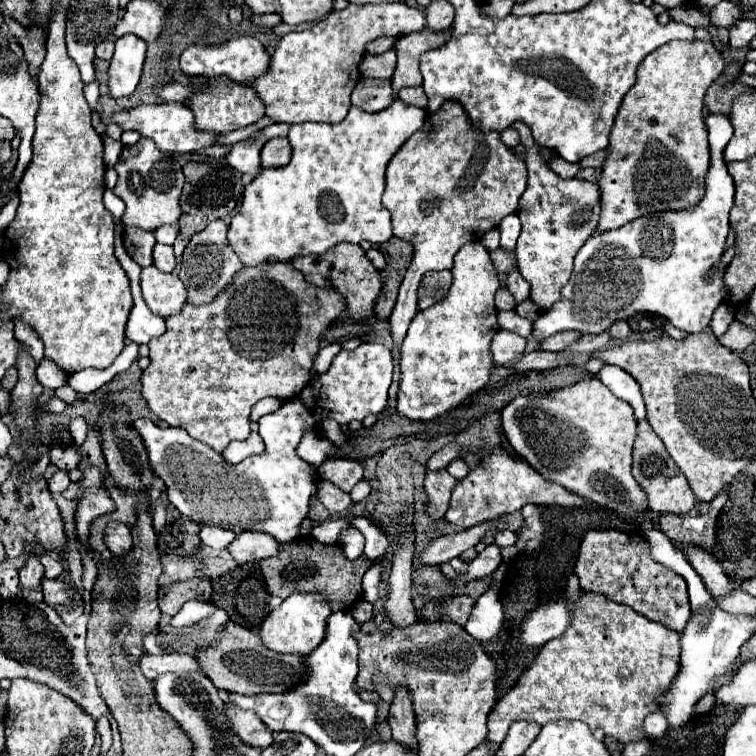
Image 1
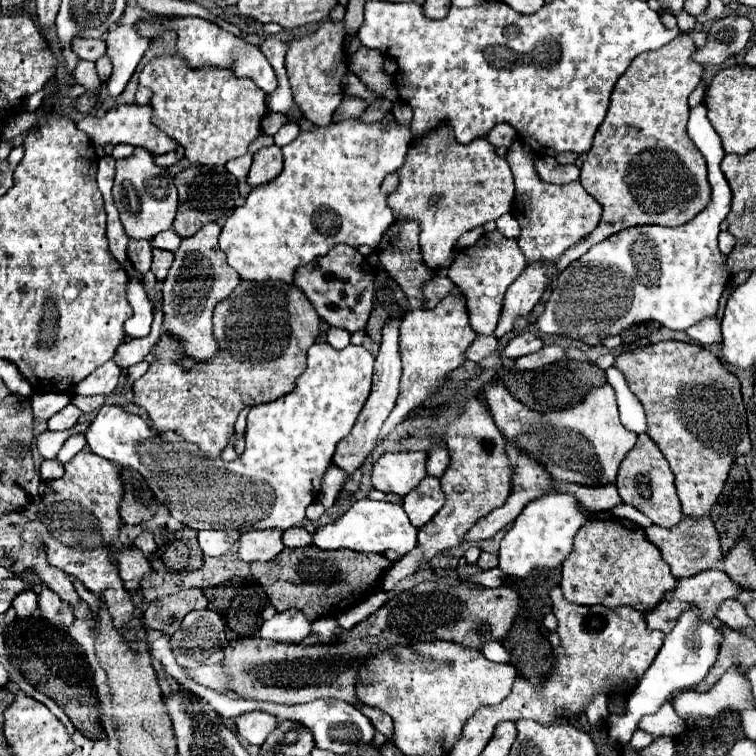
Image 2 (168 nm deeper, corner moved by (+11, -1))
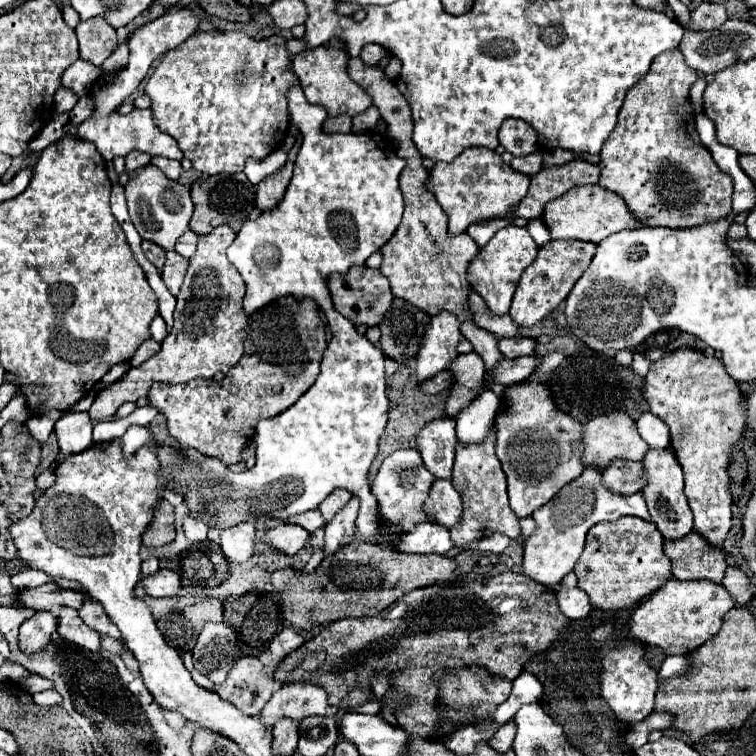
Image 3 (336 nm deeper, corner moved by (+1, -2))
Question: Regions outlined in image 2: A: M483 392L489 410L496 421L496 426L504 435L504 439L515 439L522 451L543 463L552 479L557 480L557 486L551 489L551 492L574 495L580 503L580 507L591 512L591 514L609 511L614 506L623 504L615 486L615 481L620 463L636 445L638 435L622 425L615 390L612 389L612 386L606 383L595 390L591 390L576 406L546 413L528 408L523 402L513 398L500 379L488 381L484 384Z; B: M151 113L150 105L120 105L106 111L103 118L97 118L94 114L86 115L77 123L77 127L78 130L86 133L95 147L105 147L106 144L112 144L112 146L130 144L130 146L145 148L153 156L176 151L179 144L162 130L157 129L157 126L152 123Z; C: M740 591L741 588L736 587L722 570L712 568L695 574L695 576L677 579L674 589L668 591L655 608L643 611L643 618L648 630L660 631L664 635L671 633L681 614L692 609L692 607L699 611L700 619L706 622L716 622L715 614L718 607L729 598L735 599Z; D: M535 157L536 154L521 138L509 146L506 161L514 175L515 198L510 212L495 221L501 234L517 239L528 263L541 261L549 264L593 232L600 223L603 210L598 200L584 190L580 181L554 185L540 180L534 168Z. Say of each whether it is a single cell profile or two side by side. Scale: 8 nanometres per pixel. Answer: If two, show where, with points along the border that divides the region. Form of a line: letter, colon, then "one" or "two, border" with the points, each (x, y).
A: two, border (557, 483), (574, 482), (583, 485), (614, 483)
B: one
C: one
D: two, border (509, 212), (519, 225), (520, 233), (517, 239)

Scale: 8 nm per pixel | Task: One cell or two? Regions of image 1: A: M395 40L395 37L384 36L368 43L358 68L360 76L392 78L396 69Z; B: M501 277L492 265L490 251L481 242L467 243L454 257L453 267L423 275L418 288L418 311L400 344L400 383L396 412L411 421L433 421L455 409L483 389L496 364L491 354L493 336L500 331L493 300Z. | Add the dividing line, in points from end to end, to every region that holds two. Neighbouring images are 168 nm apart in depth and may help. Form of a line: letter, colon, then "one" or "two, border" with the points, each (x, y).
A: two, border (393, 49), (391, 48), (380, 54), (366, 53)
B: two, border (450, 269), (452, 278), (450, 287), (444, 297), (430, 306), (418, 310)

